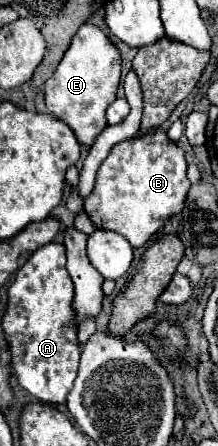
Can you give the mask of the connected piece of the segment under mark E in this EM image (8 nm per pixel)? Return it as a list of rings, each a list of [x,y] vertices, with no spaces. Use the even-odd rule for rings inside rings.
[[[83,24],[73,36],[67,52],[63,54],[57,70],[45,82],[47,110],[59,120],[67,122],[77,140],[91,146],[101,130],[107,126],[105,110],[117,98],[117,86],[121,78],[121,54],[113,42],[91,24]]]

